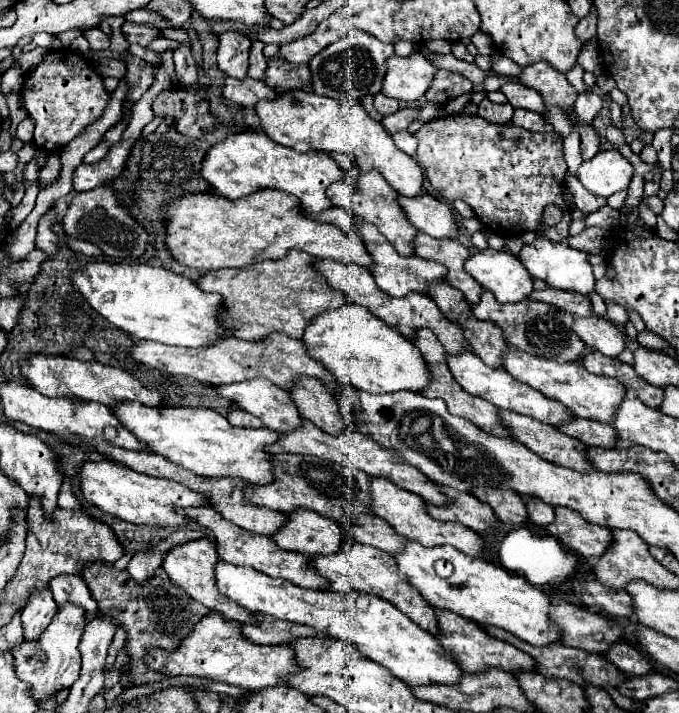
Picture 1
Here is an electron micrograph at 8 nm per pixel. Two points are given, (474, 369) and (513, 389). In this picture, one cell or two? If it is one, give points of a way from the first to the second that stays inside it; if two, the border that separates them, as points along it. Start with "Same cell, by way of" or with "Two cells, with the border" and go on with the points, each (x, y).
Same cell, by way of (488, 383)

